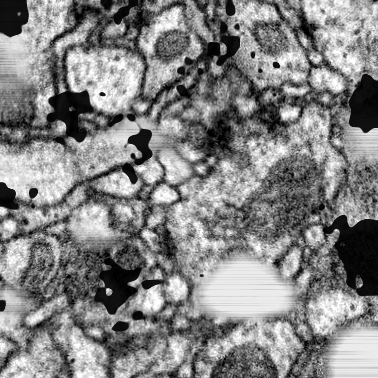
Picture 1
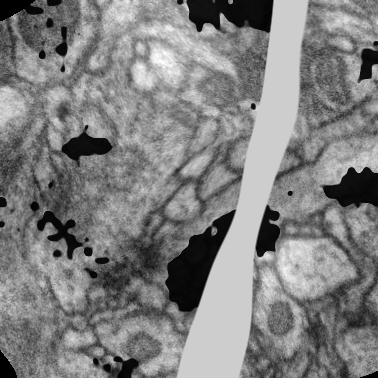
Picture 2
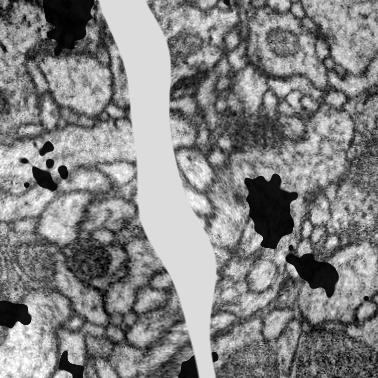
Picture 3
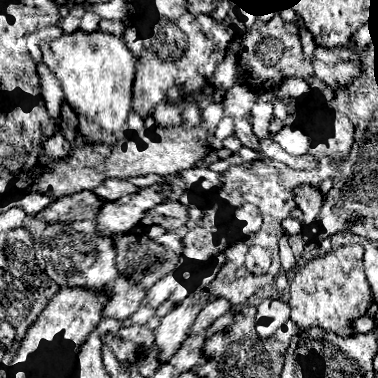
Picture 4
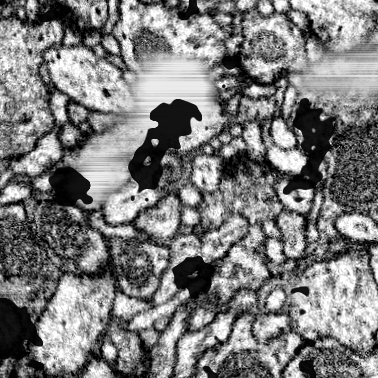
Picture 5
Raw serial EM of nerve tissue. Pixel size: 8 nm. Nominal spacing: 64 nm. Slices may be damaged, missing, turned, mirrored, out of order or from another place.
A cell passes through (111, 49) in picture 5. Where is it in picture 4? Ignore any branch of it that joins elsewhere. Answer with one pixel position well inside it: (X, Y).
(116, 8)

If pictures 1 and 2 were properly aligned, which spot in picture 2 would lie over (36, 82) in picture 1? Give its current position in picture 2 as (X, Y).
(374, 238)

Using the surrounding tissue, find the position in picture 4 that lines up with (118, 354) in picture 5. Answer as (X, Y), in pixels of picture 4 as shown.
(113, 348)

